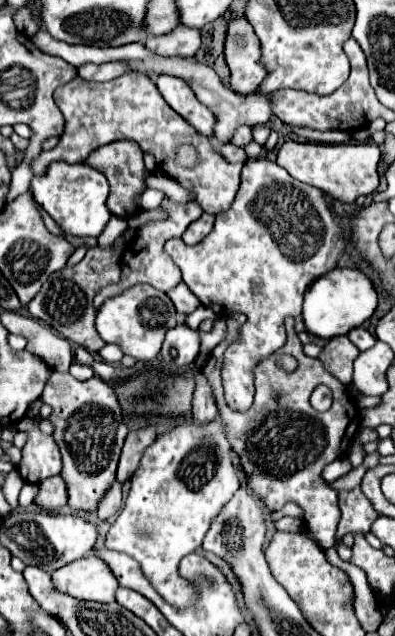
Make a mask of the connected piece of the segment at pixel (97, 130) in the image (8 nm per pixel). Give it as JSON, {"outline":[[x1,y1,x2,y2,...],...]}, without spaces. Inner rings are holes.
{"outline":[[125,73,105,83,93,83,75,77,55,91,55,103,65,117,65,131,55,149,41,151,41,155,31,161,33,175,43,175,45,167,53,161,81,163,101,145,119,139,131,139,139,143,143,151,149,151,165,173,173,175,175,181,193,191,195,201,203,207,205,213,217,215,219,211,227,211,231,207,239,189,239,173,243,163,227,163,221,155,217,155,211,149,209,139,201,137,189,123,185,123,165,103,157,87,143,73],[185,147,193,147,195,159,181,155]]}

